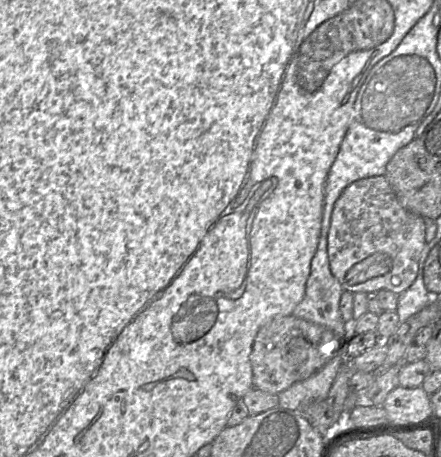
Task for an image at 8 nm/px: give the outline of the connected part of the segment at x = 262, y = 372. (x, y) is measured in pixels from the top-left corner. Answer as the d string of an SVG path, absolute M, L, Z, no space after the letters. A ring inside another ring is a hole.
M292 314L271 320L259 329L252 346L250 362L253 388L278 395L294 383L318 372L340 353L341 342L329 329Z

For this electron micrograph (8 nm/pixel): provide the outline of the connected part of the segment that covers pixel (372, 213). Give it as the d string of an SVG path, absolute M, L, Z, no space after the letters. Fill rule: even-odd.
M384 175L351 183L334 205L328 232L328 259L331 272L344 291L388 290L399 295L417 278L425 243L423 218L400 205Z

